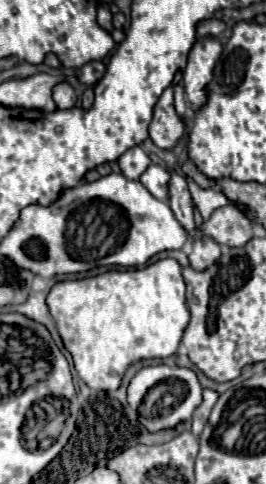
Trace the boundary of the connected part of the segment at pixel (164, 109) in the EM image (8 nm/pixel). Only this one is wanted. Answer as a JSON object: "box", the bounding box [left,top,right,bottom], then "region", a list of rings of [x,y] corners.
{"box":[150,86,184,150],"region":[[[172,86],[164,90],[158,104],[154,106],[154,118],[150,122],[150,138],[158,148],[172,150],[182,140],[184,124],[180,122],[174,110],[174,92]]]}

